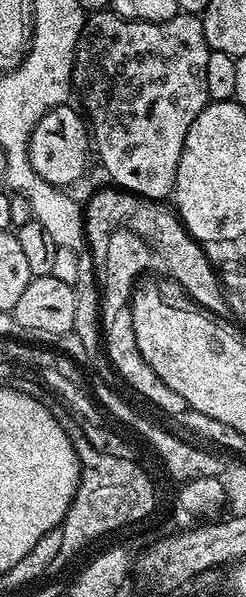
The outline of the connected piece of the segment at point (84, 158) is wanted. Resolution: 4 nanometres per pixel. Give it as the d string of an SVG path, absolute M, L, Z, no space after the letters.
M72 104L57 105L39 123L35 123L35 131L31 131L29 140L29 158L31 167L35 167L35 175L43 179L49 186L73 185L89 169L91 161L91 129L86 118L72 109Z

